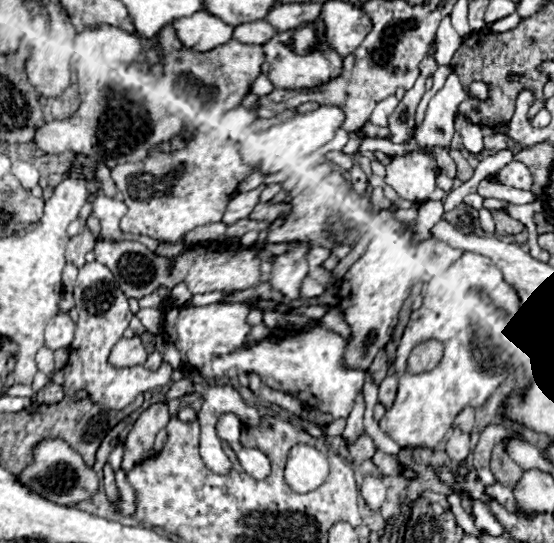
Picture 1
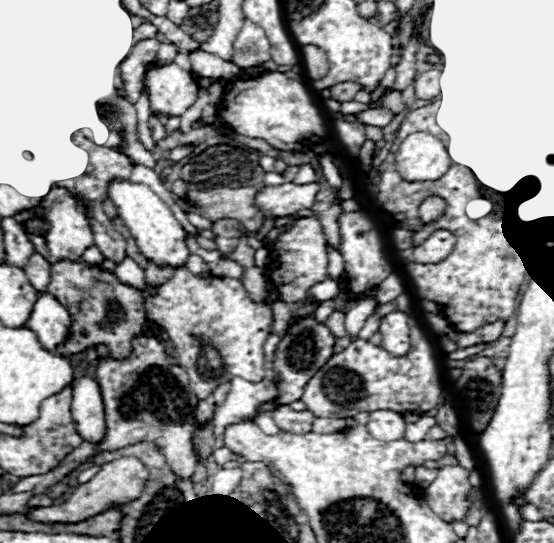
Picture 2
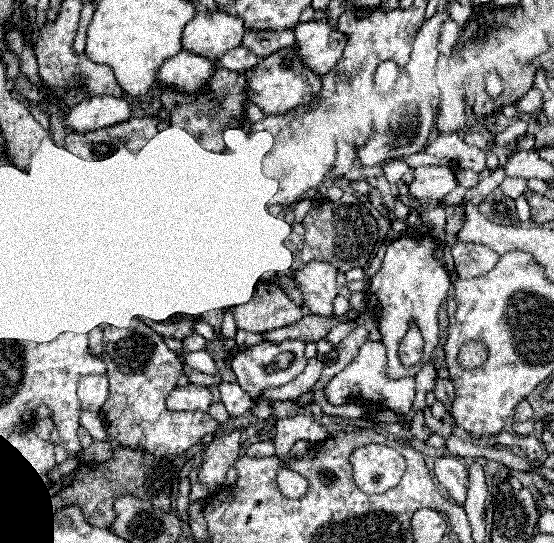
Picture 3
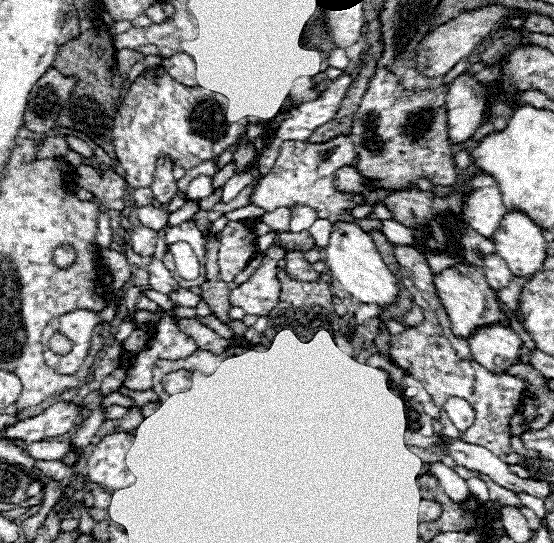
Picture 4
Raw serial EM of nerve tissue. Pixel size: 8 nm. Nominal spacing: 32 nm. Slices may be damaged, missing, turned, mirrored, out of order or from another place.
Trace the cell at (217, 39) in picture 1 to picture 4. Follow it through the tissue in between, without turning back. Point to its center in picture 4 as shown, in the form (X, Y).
(484, 209)

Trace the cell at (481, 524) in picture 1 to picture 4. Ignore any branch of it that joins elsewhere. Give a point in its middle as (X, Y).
(5, 528)

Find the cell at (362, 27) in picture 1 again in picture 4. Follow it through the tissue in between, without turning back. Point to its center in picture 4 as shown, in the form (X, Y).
(496, 347)

